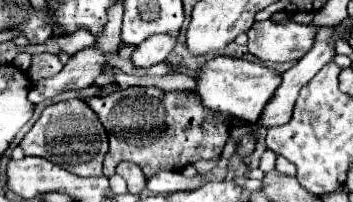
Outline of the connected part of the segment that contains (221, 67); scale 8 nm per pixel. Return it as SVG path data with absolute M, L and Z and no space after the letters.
M216 57L202 65L202 75L198 77L196 93L208 109L230 113L236 119L256 123L260 113L264 113L264 105L272 99L272 93L280 87L280 73L276 69L264 67L260 63L250 63L244 59L228 59Z

